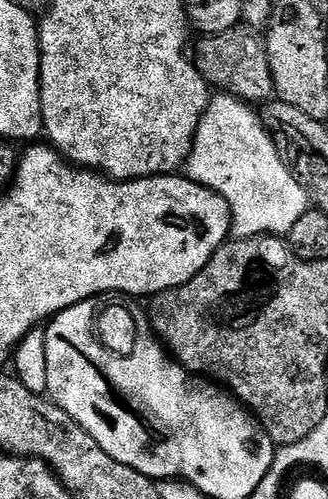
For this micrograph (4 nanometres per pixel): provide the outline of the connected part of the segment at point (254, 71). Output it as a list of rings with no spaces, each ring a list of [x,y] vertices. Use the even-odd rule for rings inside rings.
[[[237,26],[215,36],[203,35],[198,40],[198,49],[193,49],[192,59],[211,89],[228,96],[237,96],[251,105],[262,106],[276,96],[266,41],[261,31],[244,27]]]

